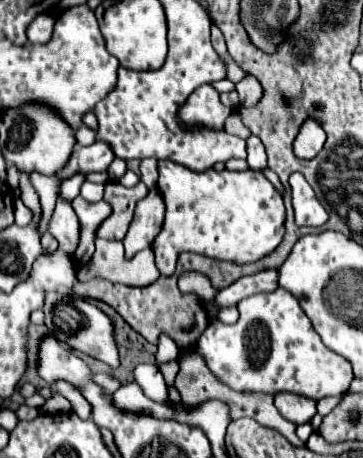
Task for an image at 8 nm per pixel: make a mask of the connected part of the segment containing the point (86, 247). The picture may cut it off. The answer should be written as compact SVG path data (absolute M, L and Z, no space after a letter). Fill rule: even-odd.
M76 197L72 201L72 207L75 210L81 228L81 242L79 242L79 262L87 264L95 252L95 228L111 214L111 208L107 202L89 203L82 197Z

